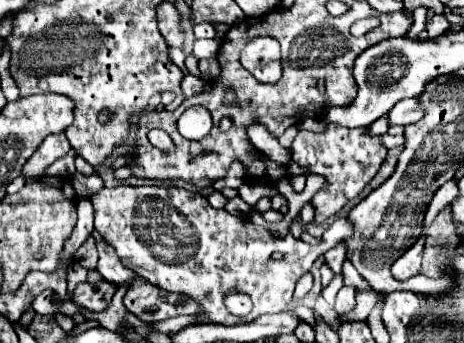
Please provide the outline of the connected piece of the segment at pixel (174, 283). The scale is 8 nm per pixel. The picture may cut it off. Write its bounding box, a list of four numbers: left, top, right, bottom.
[91,185,351,325]

